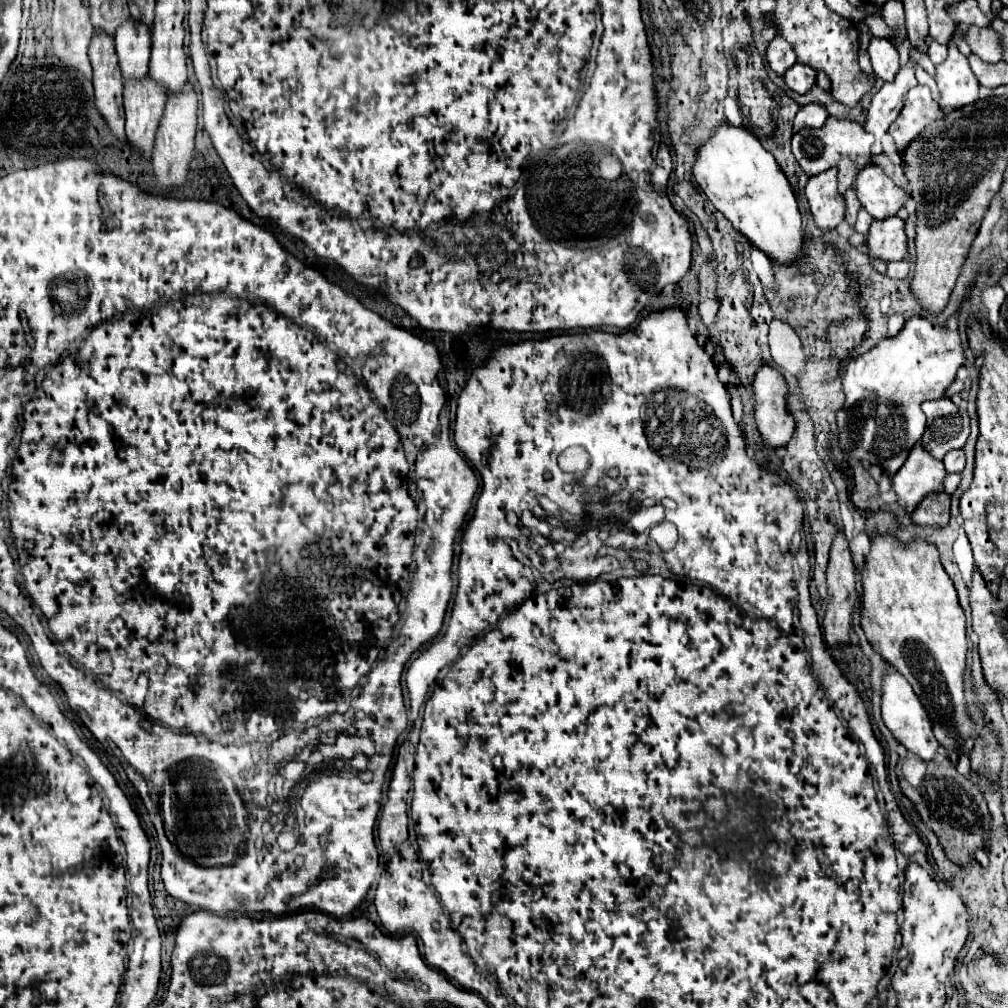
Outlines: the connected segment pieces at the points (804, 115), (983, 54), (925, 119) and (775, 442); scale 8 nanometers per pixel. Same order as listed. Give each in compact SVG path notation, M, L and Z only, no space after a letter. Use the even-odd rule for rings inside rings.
M806 104L798 110L796 118L794 118L794 132L802 130L802 128L818 128L826 122L828 112L818 106L818 104Z
M970 26L964 34L964 40L968 42L972 54L982 58L984 62L1000 62L1000 40L990 26L988 28Z
M926 86L912 88L908 92L906 104L904 104L900 116L890 126L890 130L896 130L894 140L898 142L898 152L902 152L904 146L908 146L928 122L934 122L936 118L942 118L942 116L944 116L944 112L932 100L930 90Z
M762 366L752 382L754 420L764 446L782 448L794 432L794 420L786 410L786 382L770 366Z

